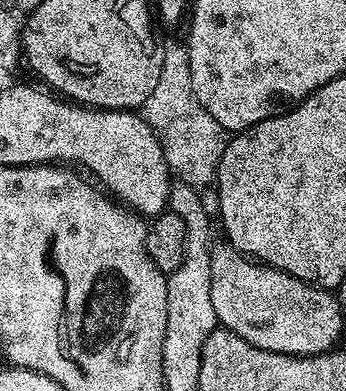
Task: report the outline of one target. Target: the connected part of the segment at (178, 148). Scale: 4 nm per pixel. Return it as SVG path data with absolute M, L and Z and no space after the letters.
M171 44L165 48L158 84L140 108L140 113L159 136L169 168L181 182L199 191L215 182L217 166L230 133L198 101L190 78L189 53L185 46Z

